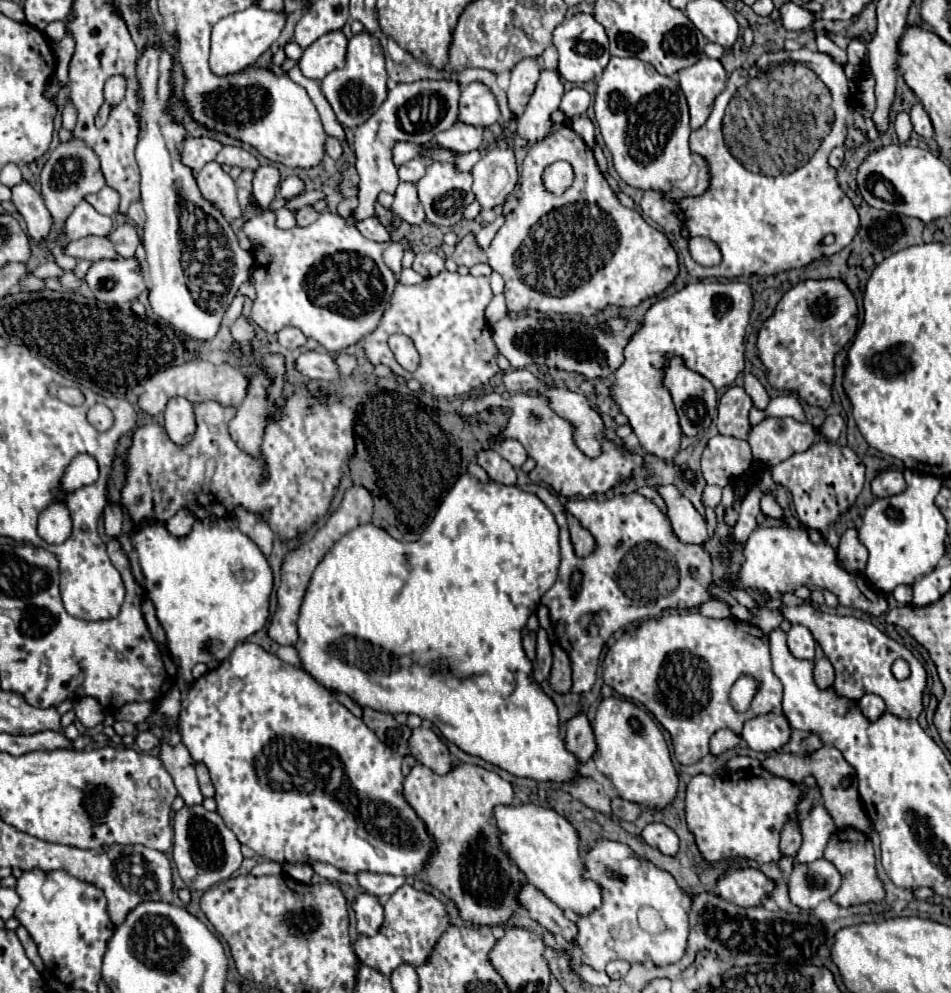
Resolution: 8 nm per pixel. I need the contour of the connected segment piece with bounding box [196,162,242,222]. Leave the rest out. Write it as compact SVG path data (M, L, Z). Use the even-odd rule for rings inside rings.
M208 162L196 176L198 188L204 198L210 202L216 202L216 208L228 218L228 222L242 216L242 210L238 206L238 190L236 182L226 174L218 162Z

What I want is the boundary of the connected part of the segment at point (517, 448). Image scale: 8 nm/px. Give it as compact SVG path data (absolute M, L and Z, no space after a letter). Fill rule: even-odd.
M502 440L502 444L498 446L498 454L508 460L514 468L520 468L524 462L526 462L526 450L520 442L516 440Z

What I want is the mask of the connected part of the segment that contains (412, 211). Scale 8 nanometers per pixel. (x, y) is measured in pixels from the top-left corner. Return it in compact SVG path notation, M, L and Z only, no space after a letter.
M400 182L396 194L394 194L394 204L392 204L392 212L394 216L398 216L400 220L418 226L426 220L424 208L420 206L418 194L416 194L416 186L410 182Z

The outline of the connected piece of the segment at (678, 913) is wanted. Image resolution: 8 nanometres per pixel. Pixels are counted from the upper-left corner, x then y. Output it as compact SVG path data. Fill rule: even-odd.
M600 840L592 850L584 854L586 878L592 878L602 886L604 902L598 910L590 916L578 918L578 938L574 946L582 952L582 962L590 964L596 970L604 970L610 960L626 960L630 964L652 960L656 966L674 964L686 952L688 940L688 914L682 906L684 892L678 888L676 880L656 868L648 860L640 860L626 844ZM642 908L658 910L666 930L660 934L646 932L640 922L638 914Z

